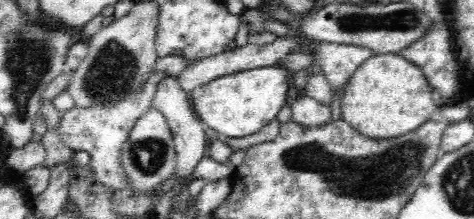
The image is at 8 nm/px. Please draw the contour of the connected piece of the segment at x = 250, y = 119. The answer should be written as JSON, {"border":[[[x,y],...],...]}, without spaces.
{"border":[[[265,66],[242,70],[215,78],[202,88],[198,98],[191,97],[194,114],[208,128],[228,138],[242,138],[254,134],[278,116],[278,111],[287,104],[287,93],[292,81],[282,66]]]}

